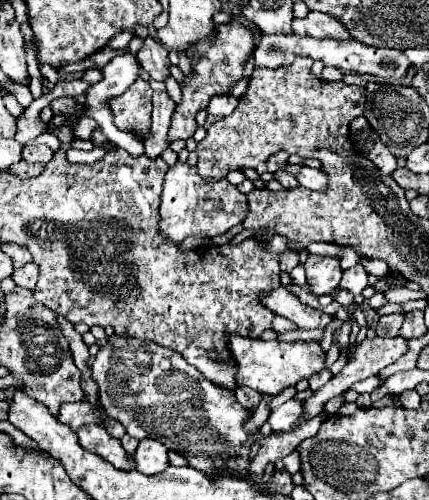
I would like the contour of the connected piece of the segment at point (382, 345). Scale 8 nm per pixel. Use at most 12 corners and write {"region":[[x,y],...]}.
{"region":[[401,335],[365,339],[337,377],[305,403],[305,419],[355,381],[407,353]]}

